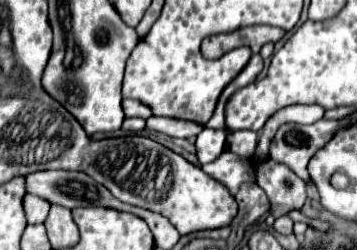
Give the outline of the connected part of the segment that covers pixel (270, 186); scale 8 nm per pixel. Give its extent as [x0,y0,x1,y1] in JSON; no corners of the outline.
[251,158,307,218]

